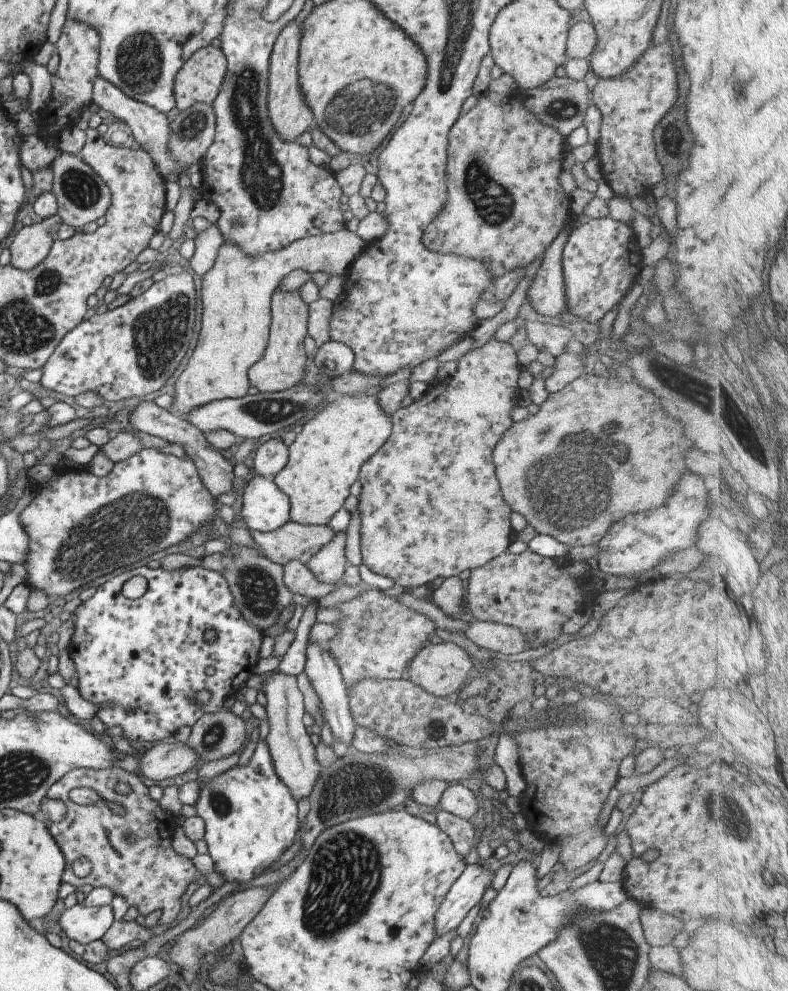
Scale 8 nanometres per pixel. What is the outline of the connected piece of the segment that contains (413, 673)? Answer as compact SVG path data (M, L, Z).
M439 642L421 648L414 656L405 673L408 680L427 693L435 697L453 696L453 693L465 682L469 671L472 670L476 661L472 659L472 654L467 653L463 648L459 648L450 642Z

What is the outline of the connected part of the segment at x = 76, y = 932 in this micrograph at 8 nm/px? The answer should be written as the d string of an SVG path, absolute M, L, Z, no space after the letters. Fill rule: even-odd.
M76 904L63 911L59 926L69 939L85 945L101 939L113 921L109 905L85 907Z

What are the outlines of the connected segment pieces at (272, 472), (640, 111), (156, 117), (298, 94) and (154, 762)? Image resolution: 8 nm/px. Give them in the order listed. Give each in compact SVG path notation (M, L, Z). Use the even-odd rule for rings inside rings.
M279 437L271 438L257 446L253 456L253 472L256 475L273 478L284 467L288 460L288 448Z
M669 42L650 46L637 63L618 78L599 79L591 96L600 115L598 157L601 178L611 189L613 197L628 199L630 203L633 199L643 199L655 185L664 182L662 167L655 157L652 131L665 116L667 110L675 104L675 98L677 98L677 74L675 74Z
M98 77L94 80L91 103L97 105L101 110L109 112L111 119L121 120L127 124L132 131L132 140L139 145L156 167L158 174L164 182L178 182L178 168L180 165L172 156L168 148L168 139L171 135L171 128L165 113L158 112L147 104L135 101L121 93L115 86Z
M293 19L281 28L274 41L268 65L268 82L266 83L268 118L275 133L285 141L295 141L299 134L309 130L315 122L298 84L297 66L301 30L302 26L295 24Z
M187 742L160 743L149 748L138 760L139 770L145 778L159 782L175 778L190 768L200 765L198 753Z

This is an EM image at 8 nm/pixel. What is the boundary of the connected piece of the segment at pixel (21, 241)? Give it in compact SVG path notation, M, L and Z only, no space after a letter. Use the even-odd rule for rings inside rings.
M57 216L42 219L39 224L25 226L15 234L13 242L9 244L11 254L10 264L21 271L27 271L37 266L49 253L53 245L51 228L59 224Z

